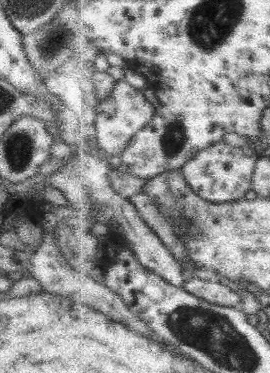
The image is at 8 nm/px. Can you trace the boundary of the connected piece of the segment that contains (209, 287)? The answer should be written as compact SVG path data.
M190 276L184 282L183 287L189 293L216 304L236 308L241 304L241 295L219 282L203 281L197 276Z

